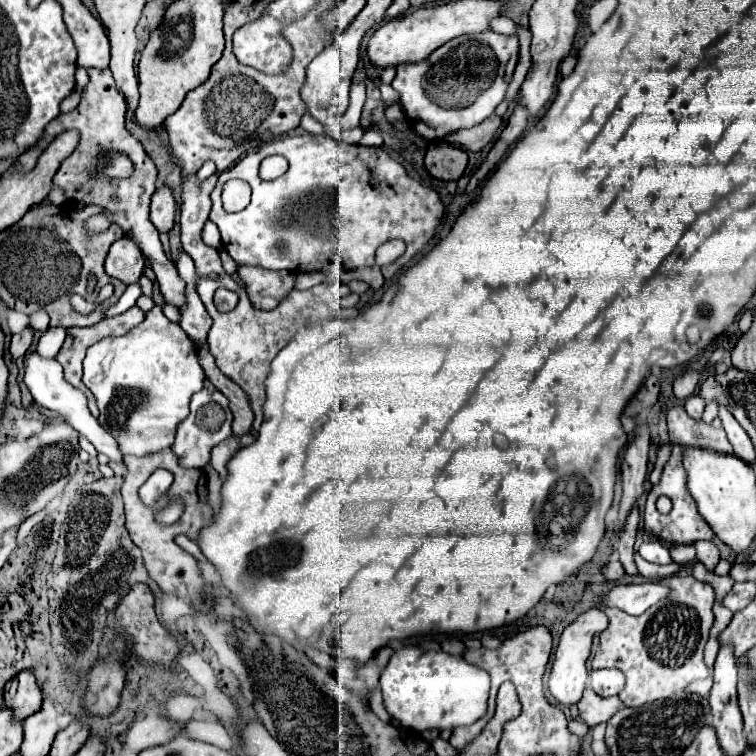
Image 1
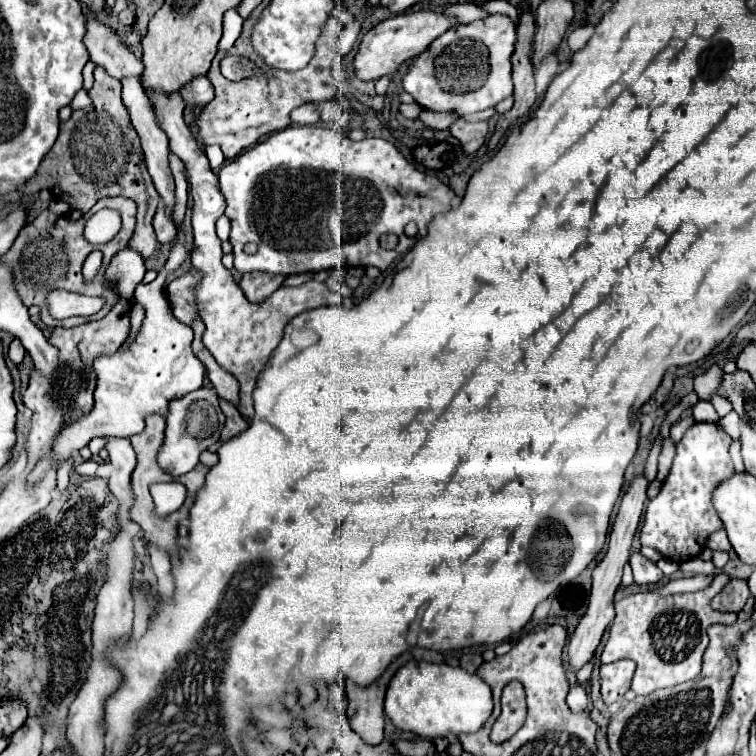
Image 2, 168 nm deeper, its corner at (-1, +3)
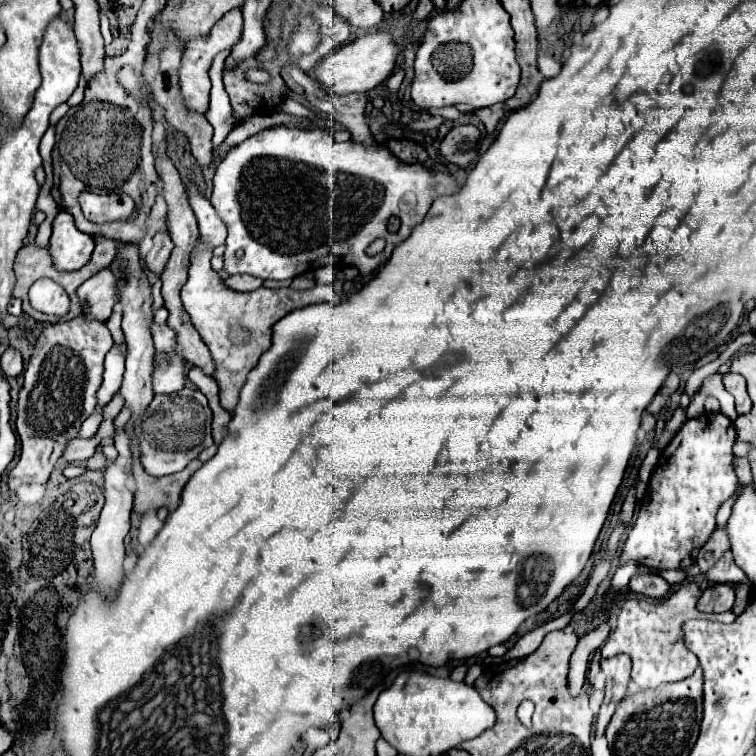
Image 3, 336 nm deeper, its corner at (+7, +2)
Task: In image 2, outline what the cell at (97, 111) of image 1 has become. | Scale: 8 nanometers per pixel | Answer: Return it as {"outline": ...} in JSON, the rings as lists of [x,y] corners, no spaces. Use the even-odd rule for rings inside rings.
{"outline":[[[95,68],[95,84],[89,90],[91,106],[75,110],[67,122],[61,124],[59,138],[47,158],[41,162],[35,178],[31,178],[23,192],[35,194],[41,188],[49,188],[57,200],[67,202],[71,208],[87,214],[91,206],[103,196],[127,196],[137,202],[137,228],[129,240],[131,250],[149,258],[159,248],[153,230],[153,216],[157,210],[159,194],[147,178],[143,150],[131,120],[127,120],[127,108],[121,100],[121,82],[107,74],[103,68]]]}

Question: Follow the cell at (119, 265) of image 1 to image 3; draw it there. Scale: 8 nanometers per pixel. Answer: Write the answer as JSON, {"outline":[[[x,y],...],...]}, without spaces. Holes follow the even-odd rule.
{"outline":[[[105,267],[93,277],[89,277],[79,287],[79,299],[83,301],[83,309],[87,309],[85,317],[95,317],[99,321],[107,321],[113,313],[115,303],[119,301],[119,275]]]}

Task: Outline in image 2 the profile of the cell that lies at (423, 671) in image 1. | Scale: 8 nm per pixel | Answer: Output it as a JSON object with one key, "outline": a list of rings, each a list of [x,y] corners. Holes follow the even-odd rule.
{"outline":[[[429,662],[405,664],[391,678],[389,688],[387,688],[387,696],[385,696],[385,716],[391,720],[391,724],[397,730],[413,732],[419,738],[427,738],[427,740],[477,732],[487,722],[491,712],[493,712],[491,688],[477,674],[469,674],[463,668],[453,668],[447,664],[429,664]]]}

